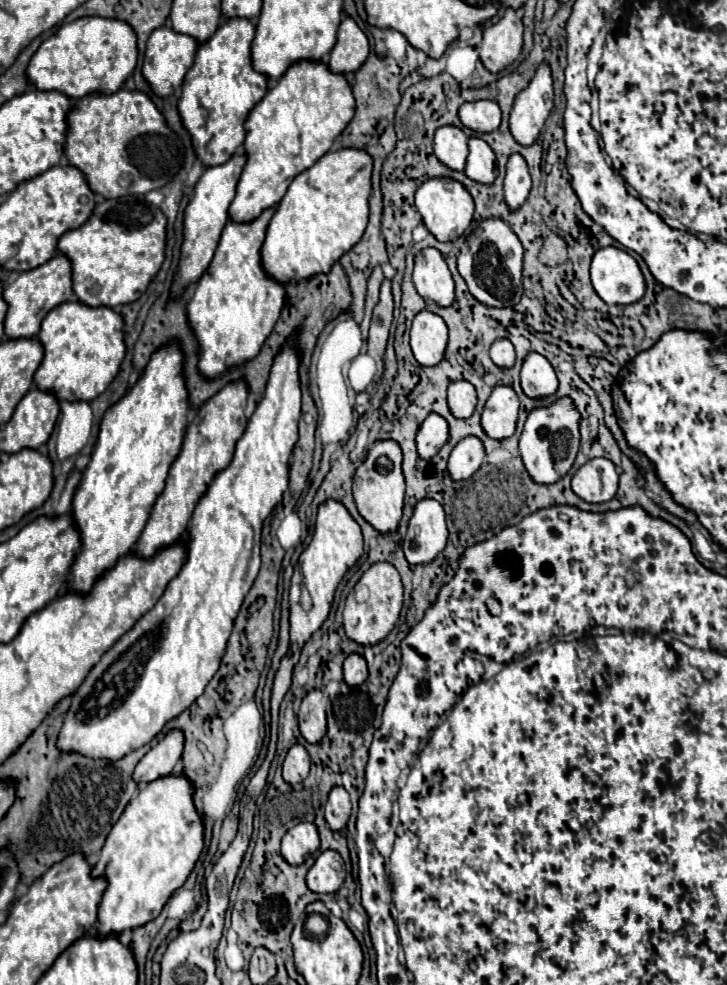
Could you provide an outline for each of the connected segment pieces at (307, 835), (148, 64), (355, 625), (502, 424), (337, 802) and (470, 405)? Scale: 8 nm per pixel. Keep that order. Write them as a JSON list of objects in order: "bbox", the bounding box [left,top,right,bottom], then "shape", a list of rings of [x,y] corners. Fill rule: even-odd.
[{"bbox":[280,822,320,866],"shape":[[[302,822],[286,832],[286,836],[282,838],[280,854],[288,864],[300,866],[306,862],[308,856],[312,856],[318,850],[318,846],[320,846],[320,840],[318,840],[316,826]]]},{"bbox":[142,26,198,96],"shape":[[[160,26],[152,32],[152,36],[148,38],[148,48],[146,48],[146,56],[144,56],[142,74],[150,82],[154,94],[170,96],[182,84],[188,68],[192,66],[196,50],[198,50],[196,38],[192,38],[188,34],[180,34],[180,32],[172,30],[170,26]]]},{"bbox":[344,562,402,648],"shape":[[[386,562],[372,564],[346,598],[346,606],[344,606],[346,636],[364,648],[374,646],[382,642],[396,626],[400,618],[400,610],[402,610],[402,582],[398,570]]]},{"bbox":[482,386,518,440],"shape":[[[498,386],[490,394],[484,412],[482,412],[482,428],[494,440],[510,438],[516,430],[518,418],[518,396],[510,386]]]},{"bbox":[326,786,352,832],"shape":[[[340,786],[332,788],[328,802],[326,802],[326,822],[328,822],[330,830],[334,830],[334,832],[346,830],[350,814],[352,814],[352,804],[350,804],[348,792]]]},{"bbox":[448,380,476,420],"shape":[[[458,380],[448,386],[448,408],[458,420],[470,418],[476,408],[476,390],[470,382]]]}]

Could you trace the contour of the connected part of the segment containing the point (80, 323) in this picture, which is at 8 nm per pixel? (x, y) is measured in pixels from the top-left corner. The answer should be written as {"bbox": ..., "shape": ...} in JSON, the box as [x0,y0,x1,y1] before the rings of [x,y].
{"bbox":[34,302,126,400],"shape":[[[64,302],[52,308],[40,328],[44,360],[34,374],[34,384],[40,390],[54,392],[58,400],[94,400],[116,378],[126,354],[124,320],[108,306],[92,308],[82,302]]]}

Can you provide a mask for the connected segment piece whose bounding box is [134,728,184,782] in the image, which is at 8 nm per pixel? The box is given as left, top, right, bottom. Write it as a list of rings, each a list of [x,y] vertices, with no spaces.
[[[178,728],[170,730],[136,766],[134,780],[136,782],[152,782],[160,776],[174,772],[178,760],[184,752],[184,732]]]

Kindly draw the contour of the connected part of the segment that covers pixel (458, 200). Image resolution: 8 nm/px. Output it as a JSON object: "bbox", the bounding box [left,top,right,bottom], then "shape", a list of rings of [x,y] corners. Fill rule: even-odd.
{"bbox":[416,178,474,242],"shape":[[[430,178],[416,190],[416,208],[422,216],[424,226],[438,242],[454,242],[458,240],[472,222],[474,202],[466,188],[450,178]]]}

